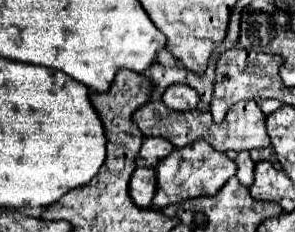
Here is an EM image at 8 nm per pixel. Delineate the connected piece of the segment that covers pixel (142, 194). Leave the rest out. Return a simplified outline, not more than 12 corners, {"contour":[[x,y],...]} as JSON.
{"contour":[[137,167],[129,195],[139,207],[151,207],[157,189],[155,169]]}

